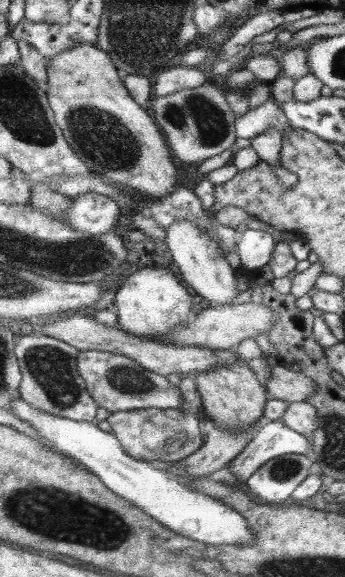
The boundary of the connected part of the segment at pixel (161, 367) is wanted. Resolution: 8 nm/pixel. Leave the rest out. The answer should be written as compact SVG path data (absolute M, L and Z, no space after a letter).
M75 312L66 317L66 319L61 317L61 319L44 324L40 333L44 333L44 336L65 341L77 350L94 349L126 355L136 363L139 363L144 369L153 371L164 377L172 375L172 373L176 373L181 378L187 376L193 377L201 371L216 369L221 363L234 363L237 360L237 355L232 349L206 349L193 345L179 346L157 342L156 340L145 340L126 333L118 326L104 325L94 317L80 316Z

